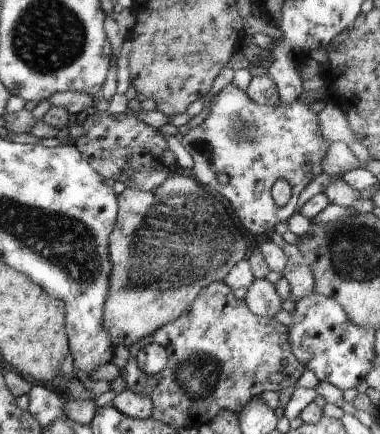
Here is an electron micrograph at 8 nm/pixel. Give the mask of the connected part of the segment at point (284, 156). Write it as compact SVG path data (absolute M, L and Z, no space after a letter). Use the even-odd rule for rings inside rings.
M233 83L215 96L209 109L205 109L205 121L191 129L180 141L194 159L192 174L200 184L207 184L235 204L235 215L239 216L245 230L253 235L267 233L266 229L274 229L277 223L287 221L295 213L299 193L323 173L321 159L325 157L330 144L321 135L317 116L309 109L309 105L301 102L284 104L280 99L280 103L273 107L255 103L246 91ZM277 179L285 179L292 187L292 196L283 206L275 204L271 197L271 187Z

